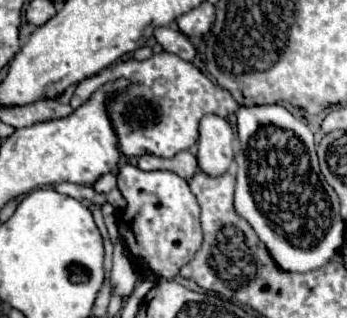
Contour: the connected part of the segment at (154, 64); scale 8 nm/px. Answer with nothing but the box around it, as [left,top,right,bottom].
[70,52,238,158]

